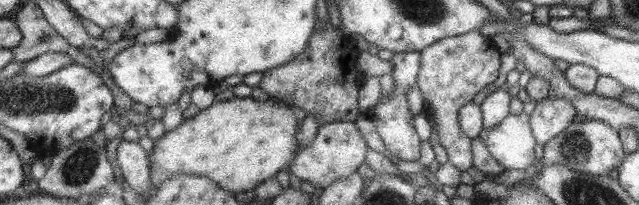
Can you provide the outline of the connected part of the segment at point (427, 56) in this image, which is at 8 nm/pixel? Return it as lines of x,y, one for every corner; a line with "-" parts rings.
470,30
466,34
442,38
419,53
420,68
415,84
424,100
424,111
435,126
438,142
446,151
449,164
460,171
473,166
473,154
470,138
460,127
459,109
478,98
486,86
494,86
494,82
502,78
502,50
498,50
494,38
486,37
482,30

